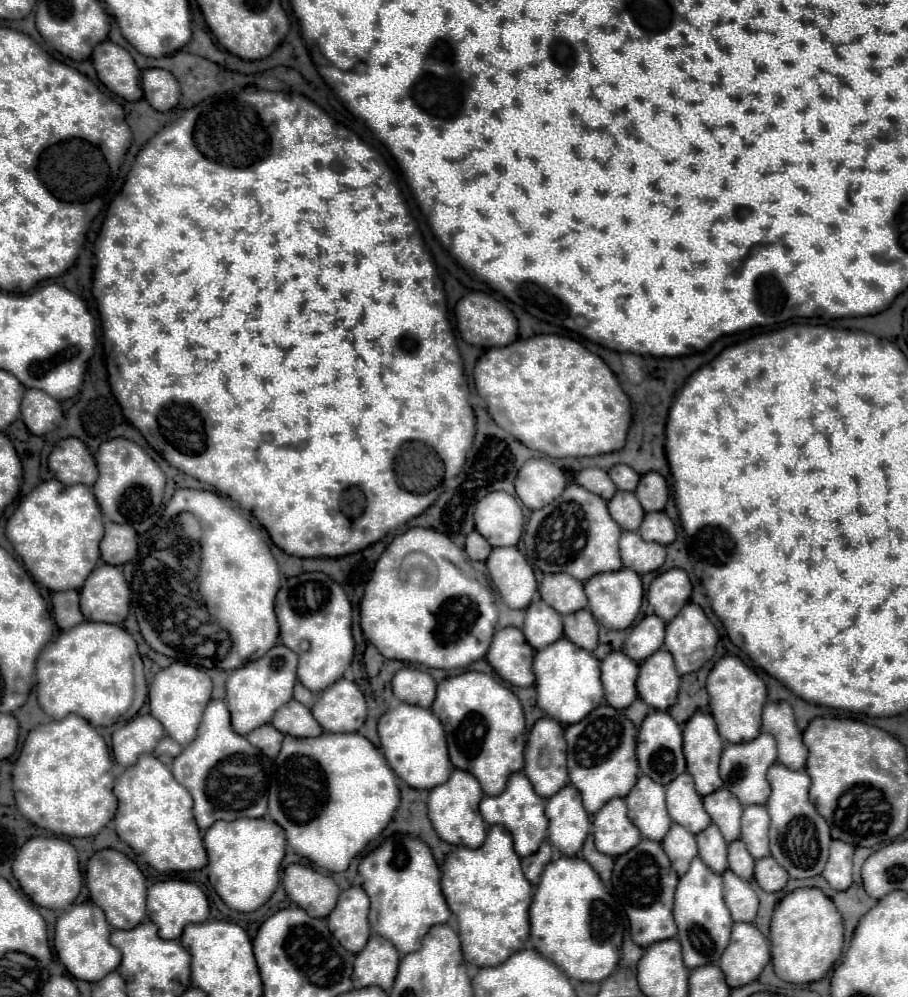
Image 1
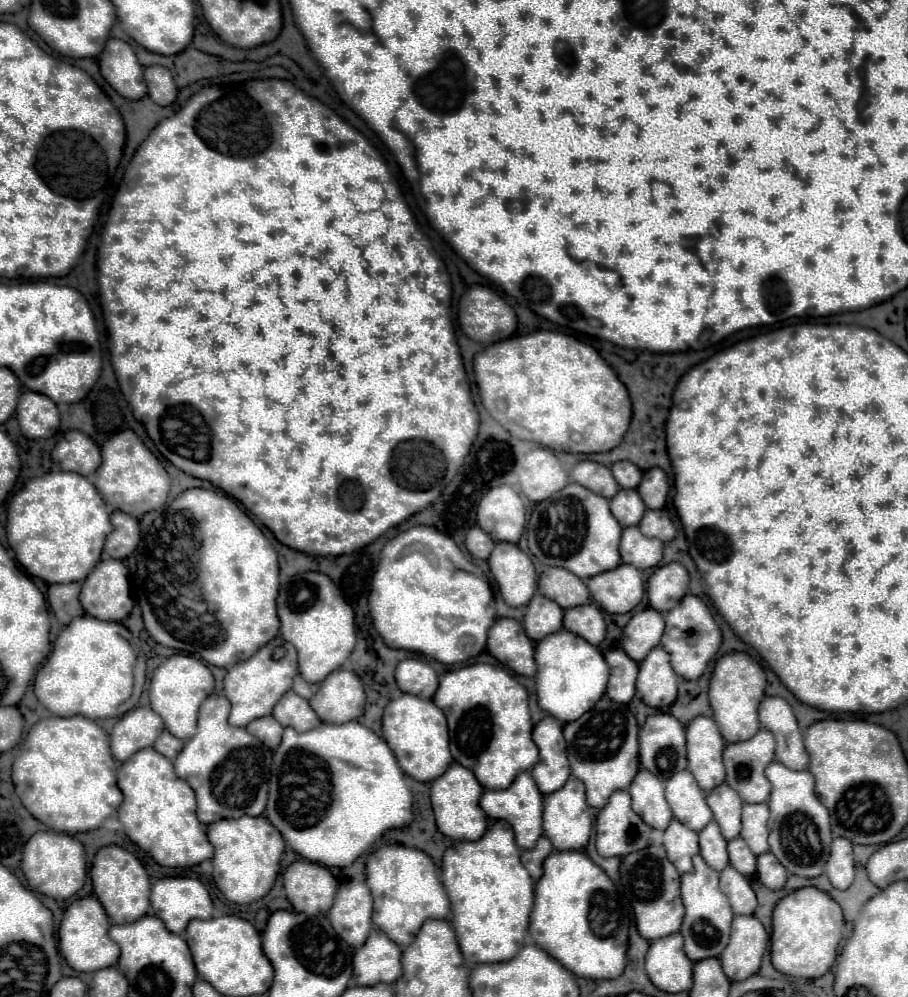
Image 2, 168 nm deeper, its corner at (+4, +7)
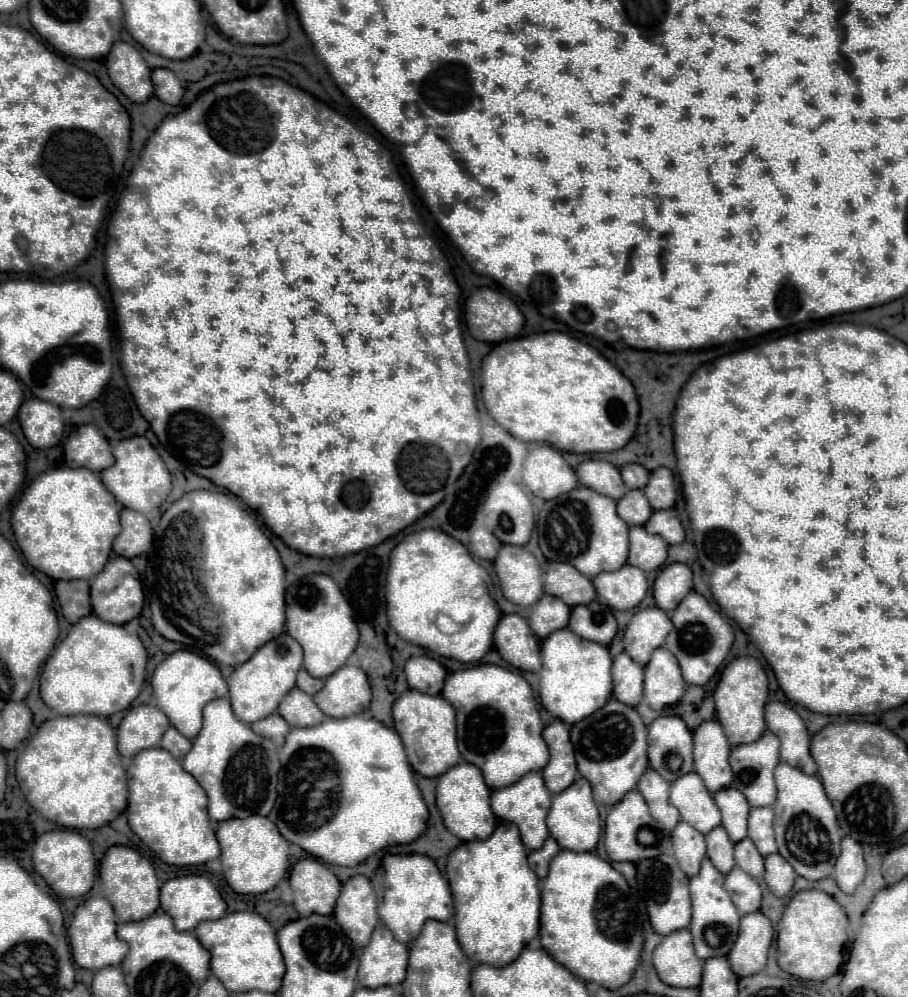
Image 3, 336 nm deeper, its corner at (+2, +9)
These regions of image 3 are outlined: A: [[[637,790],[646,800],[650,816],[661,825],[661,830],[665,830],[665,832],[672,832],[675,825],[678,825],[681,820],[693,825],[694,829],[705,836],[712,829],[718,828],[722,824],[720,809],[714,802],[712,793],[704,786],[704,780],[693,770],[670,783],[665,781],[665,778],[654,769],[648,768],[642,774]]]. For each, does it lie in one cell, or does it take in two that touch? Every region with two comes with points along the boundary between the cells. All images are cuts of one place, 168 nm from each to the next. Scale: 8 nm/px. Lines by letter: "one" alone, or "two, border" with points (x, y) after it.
A: two, border (670, 783), (669, 801), (677, 809), (681, 819)

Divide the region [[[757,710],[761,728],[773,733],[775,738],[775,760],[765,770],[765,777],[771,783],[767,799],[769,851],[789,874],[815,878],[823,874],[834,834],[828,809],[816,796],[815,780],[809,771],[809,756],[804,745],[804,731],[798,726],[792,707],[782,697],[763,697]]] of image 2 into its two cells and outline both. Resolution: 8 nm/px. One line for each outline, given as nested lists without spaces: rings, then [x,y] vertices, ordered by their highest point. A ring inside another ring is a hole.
[[[765,696],[757,710],[761,728],[773,733],[773,738],[775,738],[775,761],[792,770],[809,770],[809,756],[804,745],[804,731],[798,726],[788,701],[778,696]]]
[[[771,761],[765,777],[771,783],[767,799],[769,807],[769,851],[780,861],[789,874],[801,878],[815,878],[823,874],[831,854],[831,816],[815,792],[815,780],[809,770],[792,770],[782,763]]]

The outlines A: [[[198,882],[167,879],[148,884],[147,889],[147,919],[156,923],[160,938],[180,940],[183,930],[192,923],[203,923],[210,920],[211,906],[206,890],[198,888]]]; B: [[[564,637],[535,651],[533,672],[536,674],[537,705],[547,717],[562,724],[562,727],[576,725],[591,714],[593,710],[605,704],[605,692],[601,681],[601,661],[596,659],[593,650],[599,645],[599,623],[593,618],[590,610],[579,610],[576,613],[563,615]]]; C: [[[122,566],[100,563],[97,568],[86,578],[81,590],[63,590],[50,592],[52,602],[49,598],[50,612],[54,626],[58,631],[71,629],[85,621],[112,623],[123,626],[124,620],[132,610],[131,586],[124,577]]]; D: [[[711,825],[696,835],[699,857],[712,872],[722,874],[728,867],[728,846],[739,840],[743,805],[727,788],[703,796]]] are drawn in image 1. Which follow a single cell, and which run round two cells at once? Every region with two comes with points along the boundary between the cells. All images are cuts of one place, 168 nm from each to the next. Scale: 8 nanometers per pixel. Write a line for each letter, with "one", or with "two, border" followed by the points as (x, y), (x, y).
A: one
B: two, border (564, 637), (578, 645), (592, 652)
C: two, border (79, 591), (78, 606), (85, 620)
D: two, border (711, 823), (713, 822), (718, 827), (723, 839), (728, 844)

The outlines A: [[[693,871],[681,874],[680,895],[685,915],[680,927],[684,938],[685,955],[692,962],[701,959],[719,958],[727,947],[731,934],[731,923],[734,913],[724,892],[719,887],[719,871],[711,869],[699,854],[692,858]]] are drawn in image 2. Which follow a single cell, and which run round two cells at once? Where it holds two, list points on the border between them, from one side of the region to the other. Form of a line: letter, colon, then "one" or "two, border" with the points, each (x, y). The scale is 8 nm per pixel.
A: one

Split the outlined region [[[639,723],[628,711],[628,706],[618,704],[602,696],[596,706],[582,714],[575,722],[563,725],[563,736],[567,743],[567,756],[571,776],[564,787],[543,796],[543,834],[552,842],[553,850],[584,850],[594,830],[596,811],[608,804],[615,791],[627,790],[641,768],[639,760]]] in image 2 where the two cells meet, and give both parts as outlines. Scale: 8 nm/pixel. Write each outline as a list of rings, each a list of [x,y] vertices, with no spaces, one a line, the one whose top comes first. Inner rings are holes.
[[[602,696],[596,706],[582,714],[575,722],[563,725],[563,736],[567,743],[567,756],[571,768],[571,776],[579,779],[585,788],[586,800],[590,808],[598,811],[608,804],[615,791],[627,790],[635,775],[641,768],[639,760],[639,723],[628,711],[628,706],[618,704],[607,696]]]
[[[570,776],[564,787],[543,796],[543,834],[552,842],[553,850],[584,850],[594,830],[596,810],[586,800],[585,788],[579,779]]]

